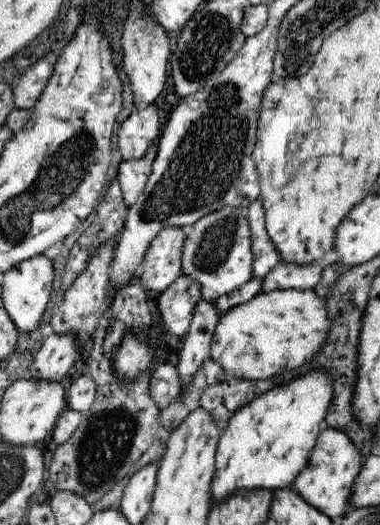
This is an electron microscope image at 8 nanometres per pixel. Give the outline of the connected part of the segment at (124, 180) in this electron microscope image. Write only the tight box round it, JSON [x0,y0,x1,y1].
[117,134,162,206]

